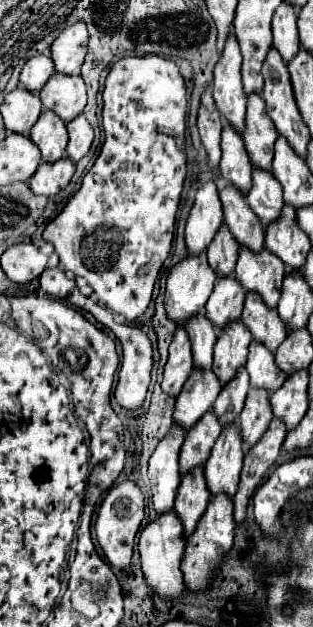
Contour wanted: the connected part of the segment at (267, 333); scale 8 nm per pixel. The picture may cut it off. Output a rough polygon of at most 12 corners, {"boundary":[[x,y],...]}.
{"boundary":[[246,293],[242,323],[272,355],[288,337],[276,309]]}

